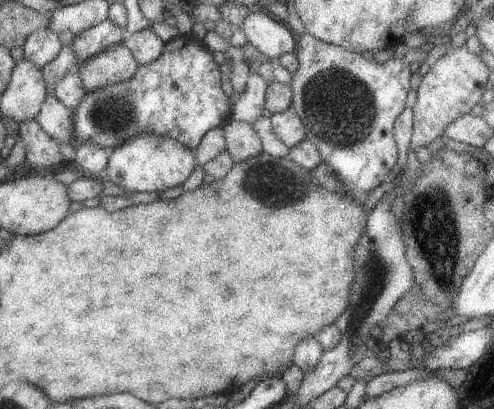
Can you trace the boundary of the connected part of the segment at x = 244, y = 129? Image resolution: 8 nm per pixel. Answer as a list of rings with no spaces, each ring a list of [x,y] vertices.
[[[231,119],[223,126],[225,136],[225,151],[233,162],[252,158],[262,152],[260,139],[251,125]]]

